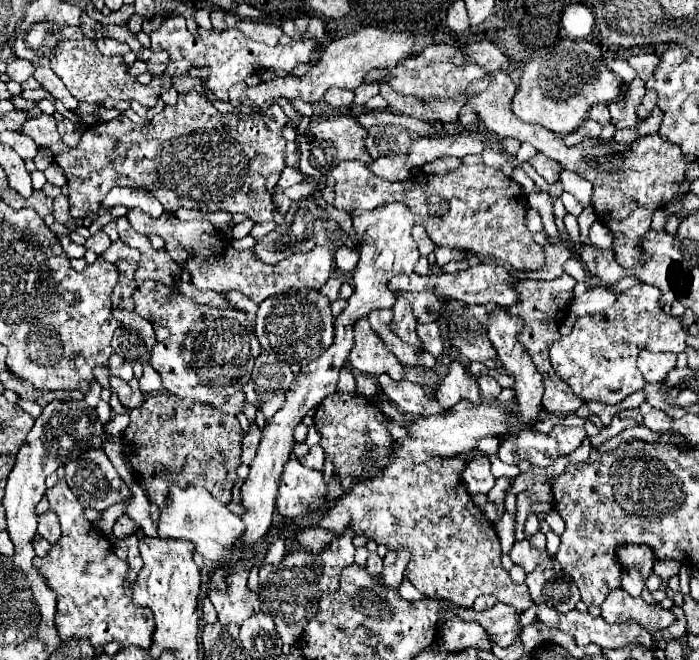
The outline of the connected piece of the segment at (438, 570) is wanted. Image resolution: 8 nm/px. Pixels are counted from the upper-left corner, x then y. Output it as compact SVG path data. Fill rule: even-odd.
M433 456L433 458L429 458L429 462L423 462L423 464L413 464L413 462L405 462L403 458L393 458L393 462L389 464L389 470L385 470L385 474L379 474L377 478L369 478L369 482L355 482L353 488L349 492L345 492L331 508L327 508L325 514L321 514L313 526L331 530L335 534L341 534L341 530L345 530L345 526L353 526L353 532L355 534L361 534L363 532L367 536L367 540L373 540L375 544L383 544L383 546L387 546L387 550L401 550L401 548L409 550L411 552L411 558L409 558L409 566L405 568L405 578L409 578L409 582L417 590L421 590L425 596L429 596L429 598L447 598L449 602L453 602L457 606L471 606L477 596L489 594L489 596L495 596L497 602L511 604L517 610L523 610L525 612L533 604L531 602L531 596L527 592L527 586L525 584L515 584L509 578L509 572L501 566L501 546L499 546L499 538L495 534L495 528L485 518L485 514L481 510L477 510L477 506L471 502L469 492L465 490L465 484L463 484L463 468L465 466L467 466L467 462L461 456L449 456L449 458L445 458L445 456Z

